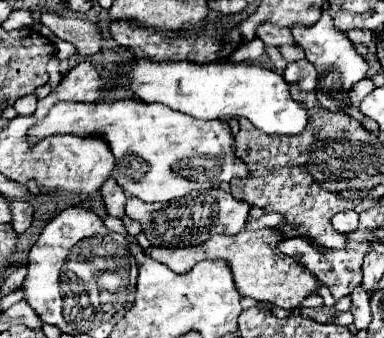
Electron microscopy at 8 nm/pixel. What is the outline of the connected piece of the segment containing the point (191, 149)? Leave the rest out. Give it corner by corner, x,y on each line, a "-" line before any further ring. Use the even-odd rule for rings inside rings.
117,100
117,102
59,102
51,112
29,128
29,146
41,142
47,136
73,134
79,138
103,138
115,156
115,168
111,178
125,190
127,196
137,196
145,202
169,202
187,196
193,190
217,188
221,182
231,182
245,174
245,164
235,156
233,136
229,124
223,120
199,120
189,114
181,114
163,104
145,104
141,100

